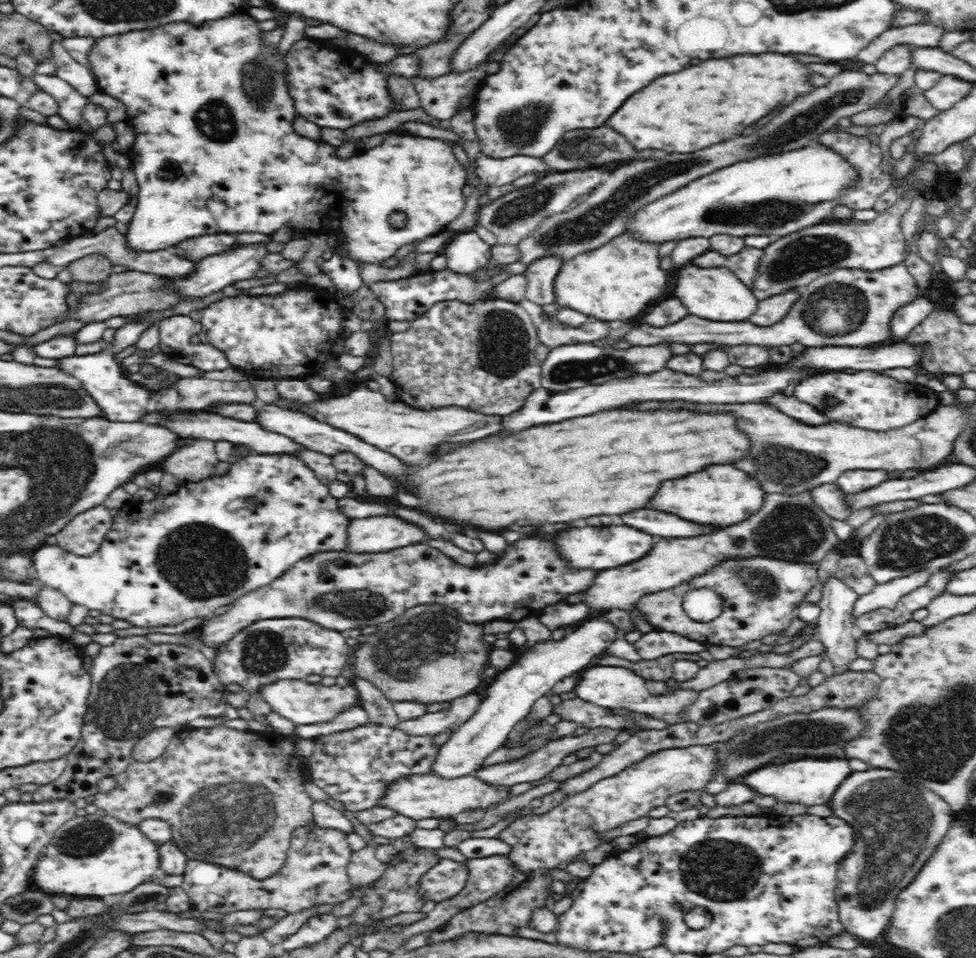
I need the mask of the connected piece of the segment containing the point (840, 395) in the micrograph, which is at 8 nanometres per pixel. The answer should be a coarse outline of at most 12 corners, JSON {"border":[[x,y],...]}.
{"border":[[828,372],[794,388],[836,422],[900,428],[939,406],[882,372]]}

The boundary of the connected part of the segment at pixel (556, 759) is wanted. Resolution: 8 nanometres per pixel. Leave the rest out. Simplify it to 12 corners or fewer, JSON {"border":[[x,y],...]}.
{"border":[[594,728],[548,740],[515,760],[474,772],[494,785],[542,780],[568,754],[611,742],[614,732]]}

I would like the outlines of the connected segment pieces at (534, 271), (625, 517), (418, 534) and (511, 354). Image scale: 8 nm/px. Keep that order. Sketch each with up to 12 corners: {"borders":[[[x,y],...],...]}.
{"borders":[[[557,256],[534,260],[526,298],[541,307],[556,302],[554,278],[562,264]],[[632,510],[620,522],[654,536],[692,536],[696,528],[676,514]],[[398,516],[351,520],[348,552],[387,552],[426,530]],[[444,300],[390,333],[397,398],[486,416],[542,387],[519,304]]]}

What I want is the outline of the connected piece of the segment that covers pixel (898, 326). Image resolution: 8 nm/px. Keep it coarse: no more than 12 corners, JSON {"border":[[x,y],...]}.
{"border":[[915,298],[889,322],[894,340],[906,338],[929,316],[932,303]]}

